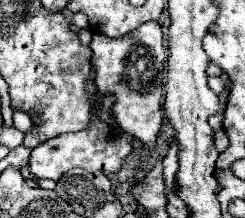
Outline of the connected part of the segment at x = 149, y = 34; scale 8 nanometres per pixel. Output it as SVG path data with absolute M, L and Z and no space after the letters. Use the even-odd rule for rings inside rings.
M145 22L141 28L121 38L109 38L95 32L91 50L91 64L97 70L95 84L99 88L99 94L117 96L113 104L113 118L117 120L121 132L131 134L133 138L141 140L147 150L153 150L157 132L163 122L163 70L167 58L159 22Z

